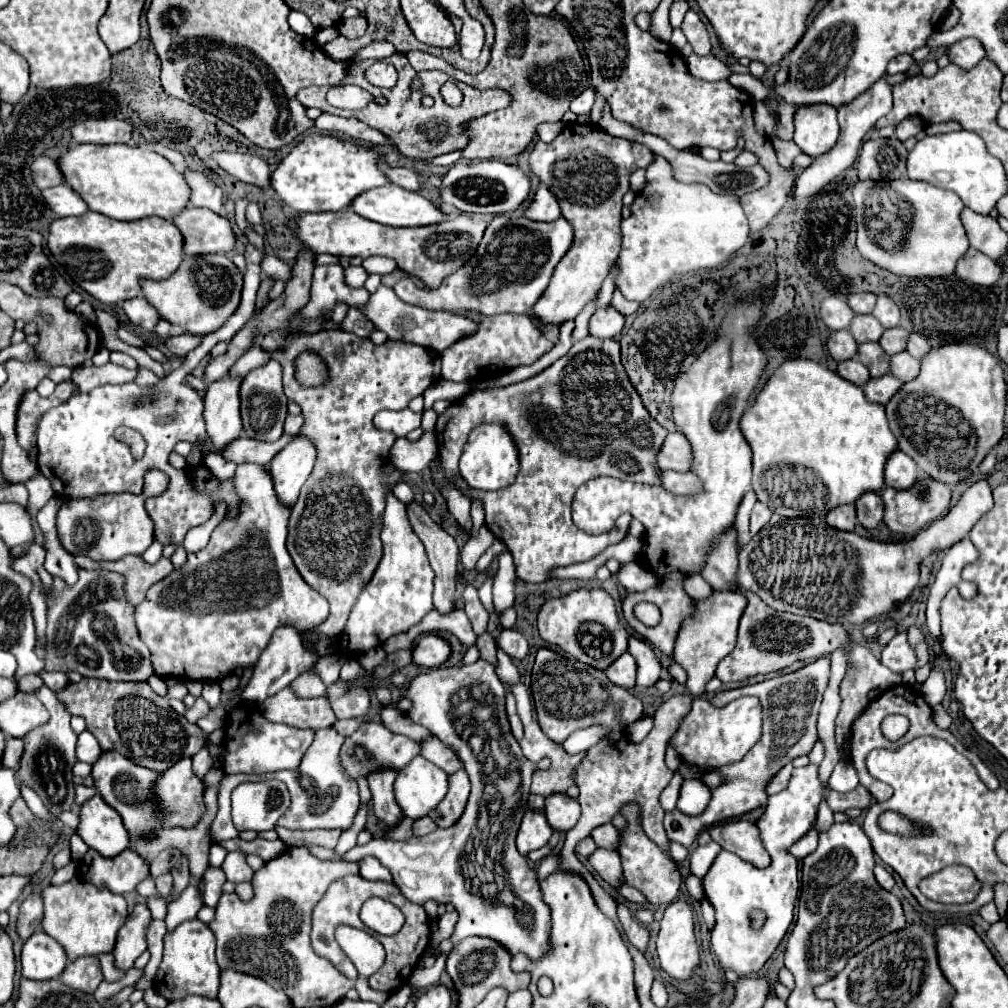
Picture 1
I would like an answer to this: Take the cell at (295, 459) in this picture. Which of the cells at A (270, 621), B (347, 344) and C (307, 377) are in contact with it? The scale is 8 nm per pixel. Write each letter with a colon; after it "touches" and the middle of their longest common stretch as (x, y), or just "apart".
A: touches (274, 489)
B: touches (312, 468)
C: apart

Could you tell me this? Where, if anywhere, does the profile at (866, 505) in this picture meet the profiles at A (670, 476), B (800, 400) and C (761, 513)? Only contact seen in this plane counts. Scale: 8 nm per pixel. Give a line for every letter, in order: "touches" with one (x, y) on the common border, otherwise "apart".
A: apart
B: touches (865, 493)
C: apart

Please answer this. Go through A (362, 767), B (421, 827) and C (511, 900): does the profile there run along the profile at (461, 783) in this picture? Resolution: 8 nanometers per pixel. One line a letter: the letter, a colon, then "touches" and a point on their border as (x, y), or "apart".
A: apart
B: touches (432, 820)
C: touches (466, 802)

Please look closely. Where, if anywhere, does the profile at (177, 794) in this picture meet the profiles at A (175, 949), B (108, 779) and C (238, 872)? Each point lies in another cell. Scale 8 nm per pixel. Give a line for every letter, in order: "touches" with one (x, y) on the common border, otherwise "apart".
A: apart
B: touches (156, 782)
C: apart

